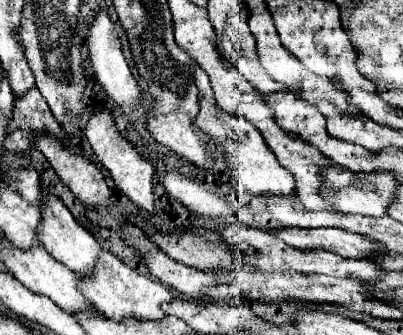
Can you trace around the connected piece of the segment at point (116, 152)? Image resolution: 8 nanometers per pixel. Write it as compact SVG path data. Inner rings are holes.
M108 108L94 110L94 114L90 116L88 126L86 126L86 138L88 138L96 158L110 172L116 188L122 194L126 194L140 210L154 212L154 194L152 194L154 168L152 168L152 164L148 164L148 160L144 160L144 156L140 156L140 152L136 152L136 148L132 148L132 144L128 144L128 140L122 138L122 134L118 132L118 128L114 124L114 116Z

